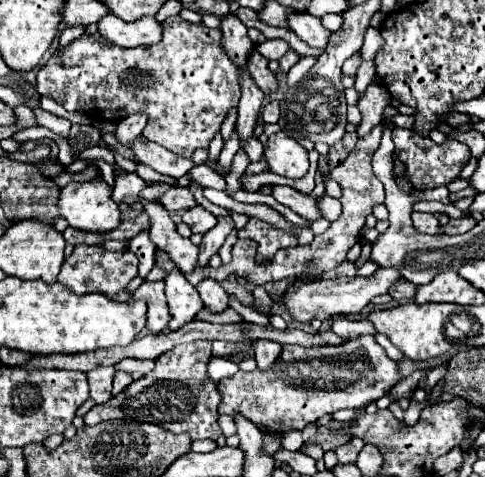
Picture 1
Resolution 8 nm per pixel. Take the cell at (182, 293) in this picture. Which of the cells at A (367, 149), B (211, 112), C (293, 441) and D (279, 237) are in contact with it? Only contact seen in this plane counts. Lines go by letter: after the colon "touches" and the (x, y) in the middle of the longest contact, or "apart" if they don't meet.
A: touches (188, 281)
B: apart
C: apart
D: apart

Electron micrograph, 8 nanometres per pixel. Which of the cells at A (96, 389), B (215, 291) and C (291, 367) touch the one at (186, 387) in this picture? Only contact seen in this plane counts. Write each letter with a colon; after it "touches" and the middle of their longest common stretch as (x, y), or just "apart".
A: touches (105, 401)
B: apart
C: touches (220, 398)

